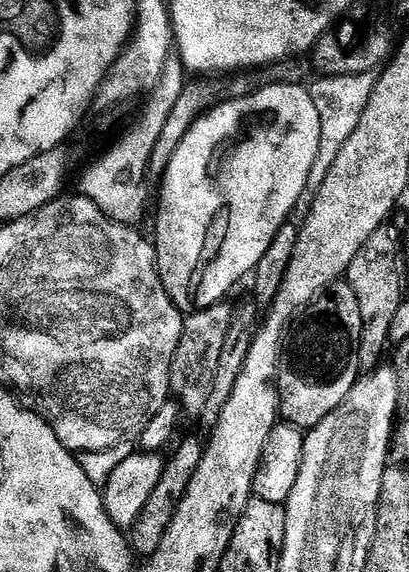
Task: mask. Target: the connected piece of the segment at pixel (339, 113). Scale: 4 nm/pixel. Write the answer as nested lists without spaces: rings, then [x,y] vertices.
[[[374,72],[342,77],[325,75],[315,80],[316,82],[313,85],[311,83],[308,89],[320,115],[320,148],[307,180],[307,189],[312,192],[322,186],[331,165],[337,160],[342,150],[342,145],[346,144],[351,133],[357,128],[366,104],[369,103],[370,96],[373,94],[377,75]]]

